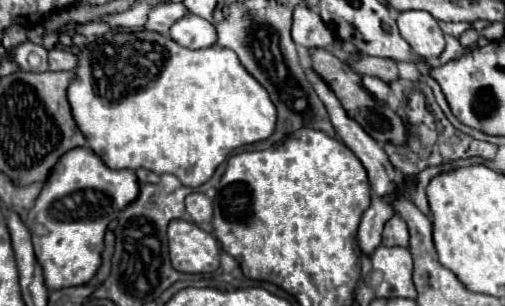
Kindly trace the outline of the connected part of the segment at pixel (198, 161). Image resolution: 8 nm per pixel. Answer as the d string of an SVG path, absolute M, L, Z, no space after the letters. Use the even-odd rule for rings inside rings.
M149 30L119 32L113 36L111 42L107 42L107 38L99 38L95 42L89 42L87 46L83 46L83 50L79 54L79 66L75 70L75 80L71 82L71 86L67 90L67 98L71 102L73 118L79 126L79 130L85 134L89 148L95 150L95 154L99 154L99 158L109 168L113 168L113 170L147 168L147 170L157 172L157 174L175 174L183 182L183 186L189 186L189 188L199 188L201 184L205 184L213 176L217 166L239 146L267 140L275 132L275 122L277 122L277 110L275 110L275 104L271 102L267 90L263 90L263 86L243 68L239 58L235 58L233 50L227 50L221 46L189 50L189 48L183 48L181 44L177 44L175 40L171 40L169 36L149 32Z

